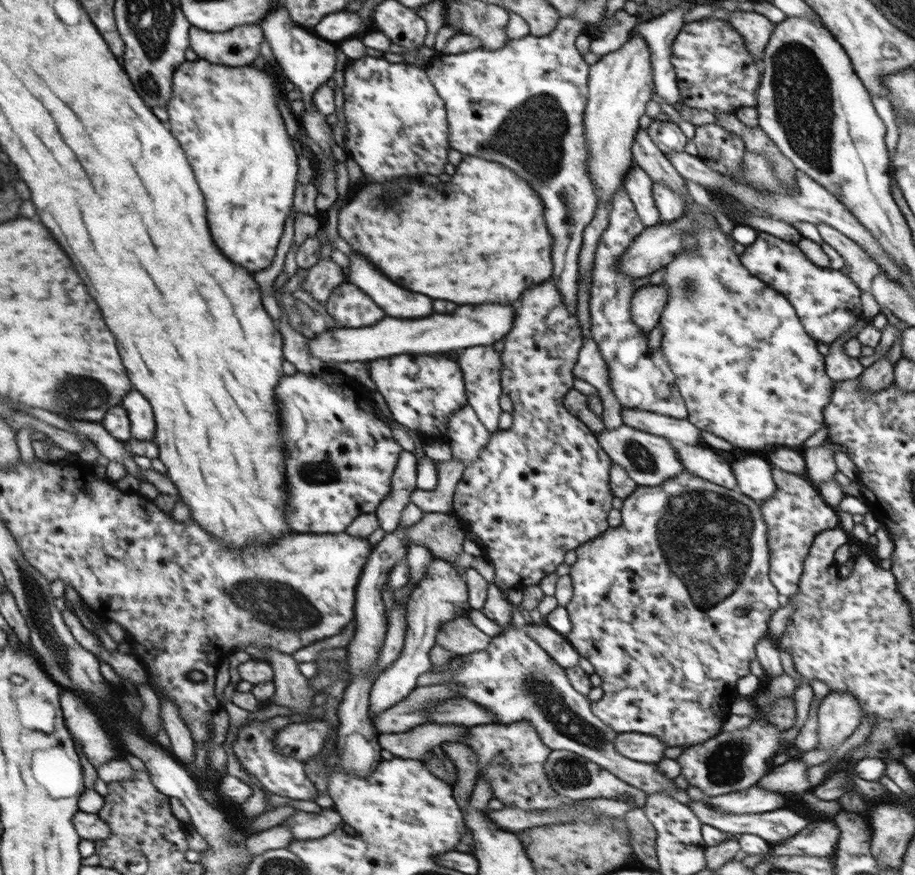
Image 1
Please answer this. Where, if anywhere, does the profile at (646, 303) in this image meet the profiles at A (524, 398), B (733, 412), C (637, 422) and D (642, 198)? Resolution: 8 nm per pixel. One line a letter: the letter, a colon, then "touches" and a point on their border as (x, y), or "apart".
A: apart
B: touches (665, 301)
C: apart
D: apart

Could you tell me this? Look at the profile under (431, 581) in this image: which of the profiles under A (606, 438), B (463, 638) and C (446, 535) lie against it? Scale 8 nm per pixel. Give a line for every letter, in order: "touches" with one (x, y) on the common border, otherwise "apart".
A: apart
B: touches (446, 620)
C: touches (451, 562)

